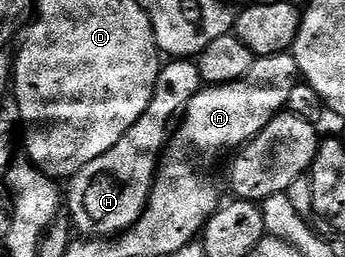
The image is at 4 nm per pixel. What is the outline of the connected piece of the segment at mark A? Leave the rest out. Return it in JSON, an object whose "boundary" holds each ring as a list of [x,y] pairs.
{"boundary":[[[281,52],[271,56],[259,56],[255,59],[252,70],[244,78],[240,78],[231,84],[216,84],[213,86],[203,86],[196,95],[186,103],[182,120],[182,140],[190,148],[195,148],[202,156],[218,156],[221,152],[237,150],[242,145],[259,136],[272,122],[275,116],[285,109],[288,102],[288,94],[292,86],[299,83],[300,73],[298,64],[294,61],[290,52]]]}

